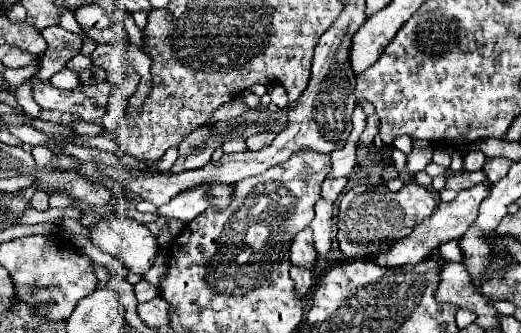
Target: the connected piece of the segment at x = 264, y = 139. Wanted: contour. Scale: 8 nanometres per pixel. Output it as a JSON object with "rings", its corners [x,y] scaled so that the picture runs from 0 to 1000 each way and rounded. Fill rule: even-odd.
{"rings":[[[511,396],[511,402],[491,402],[491,408],[476,414],[472,432],[476,432],[476,450],[503,450],[503,444],[518,438],[522,420],[526,420],[526,402]]]}

